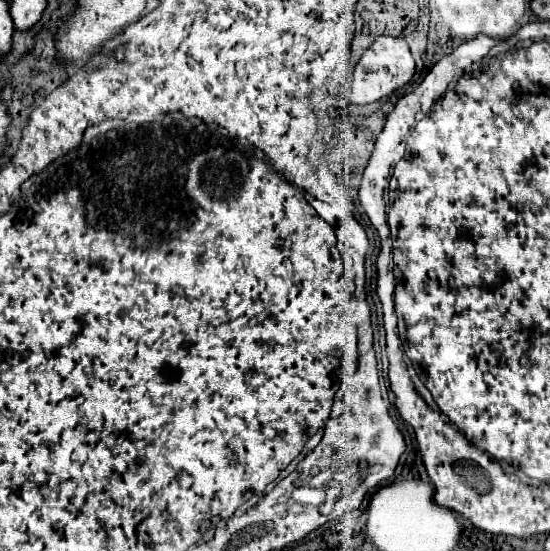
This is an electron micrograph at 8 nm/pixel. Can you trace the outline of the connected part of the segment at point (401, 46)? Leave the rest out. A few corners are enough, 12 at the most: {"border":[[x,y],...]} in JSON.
{"border":[[377,37],[357,63],[347,97],[375,103],[409,83],[407,43]]}

